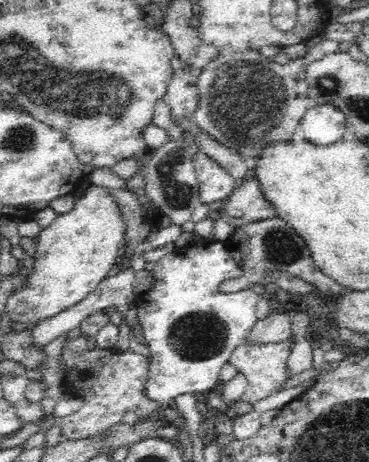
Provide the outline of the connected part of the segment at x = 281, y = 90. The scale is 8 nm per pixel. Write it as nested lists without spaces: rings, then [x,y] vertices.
[[[220,49],[196,75],[198,105],[192,115],[193,122],[245,159],[253,160],[268,142],[292,138],[306,110],[312,106],[304,76],[304,65],[306,63],[295,63],[294,60],[288,60],[286,64],[275,63],[273,58],[265,57],[258,49]]]

